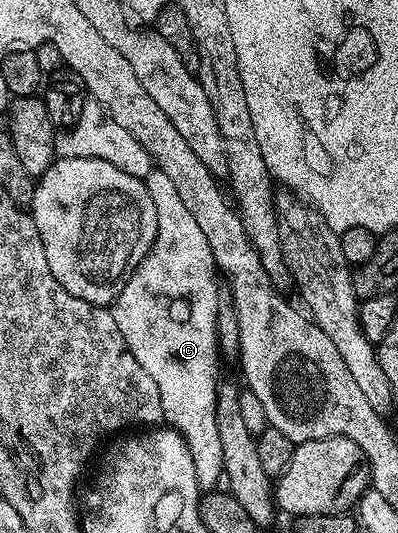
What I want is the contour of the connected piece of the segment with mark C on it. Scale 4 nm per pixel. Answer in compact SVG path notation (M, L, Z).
M160 171L149 173L143 179L147 191L151 195L151 203L155 203L157 216L157 234L149 253L137 265L137 269L127 279L123 291L113 300L111 312L117 329L123 335L131 355L155 379L159 387L159 399L163 399L165 421L180 433L187 443L187 451L191 451L191 463L195 463L195 479L197 487L202 491L213 491L223 481L223 447L219 443L219 427L215 421L215 405L217 403L217 294L213 289L213 273L215 262L208 256L209 248L203 231L199 231L199 223L191 216L191 211L183 207L183 199L179 199L179 191L175 191L175 183L167 179Z

